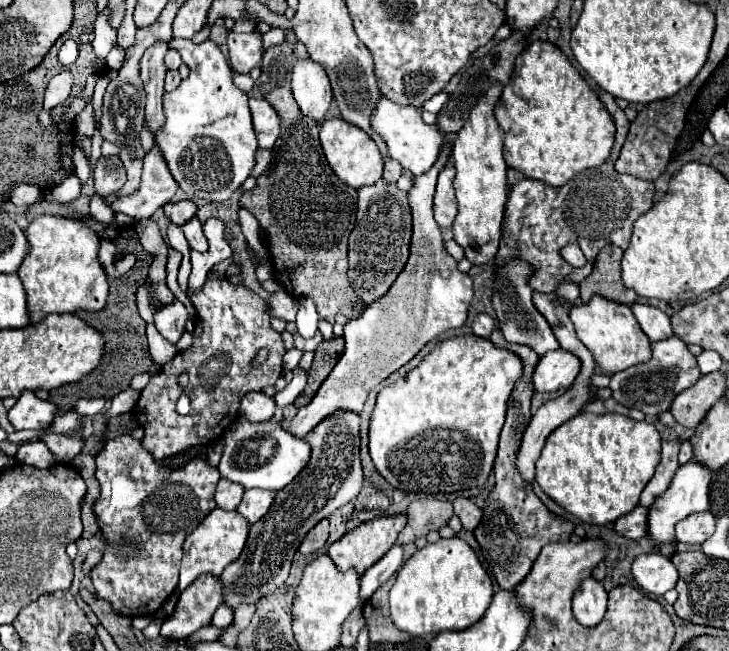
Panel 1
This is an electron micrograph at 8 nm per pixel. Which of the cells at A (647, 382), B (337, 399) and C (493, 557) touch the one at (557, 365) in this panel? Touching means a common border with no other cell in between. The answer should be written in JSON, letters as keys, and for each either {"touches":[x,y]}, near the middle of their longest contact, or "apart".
{"A":"apart","B":"apart","C":{"touches":[532,375]}}

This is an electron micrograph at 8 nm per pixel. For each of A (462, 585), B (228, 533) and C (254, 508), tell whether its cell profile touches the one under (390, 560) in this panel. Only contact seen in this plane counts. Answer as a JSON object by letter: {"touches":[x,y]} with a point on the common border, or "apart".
{"A":{"touches":[398,569]},"B":"apart","C":"apart"}

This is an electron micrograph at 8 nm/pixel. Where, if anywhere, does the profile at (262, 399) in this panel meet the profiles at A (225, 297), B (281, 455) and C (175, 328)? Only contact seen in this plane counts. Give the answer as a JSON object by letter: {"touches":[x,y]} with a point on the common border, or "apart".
{"A":{"touches":[243,397]},"B":{"touches":[256,421]},"C":"apart"}

